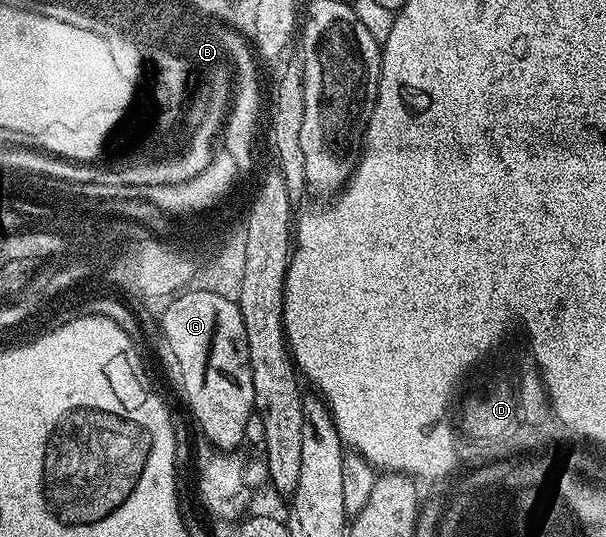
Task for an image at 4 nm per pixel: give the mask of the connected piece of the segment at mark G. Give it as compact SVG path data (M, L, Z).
M184 291L166 304L163 311L163 339L166 350L171 351L180 363L183 378L181 390L187 398L190 418L199 422L203 435L223 453L231 453L243 443L247 422L252 422L255 410L253 373L249 365L249 341L245 341L245 321L241 321L238 302L225 300L214 293Z

